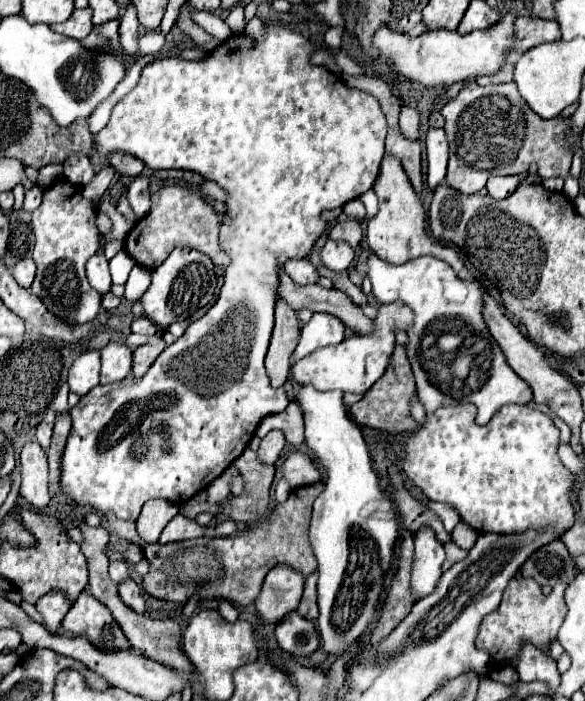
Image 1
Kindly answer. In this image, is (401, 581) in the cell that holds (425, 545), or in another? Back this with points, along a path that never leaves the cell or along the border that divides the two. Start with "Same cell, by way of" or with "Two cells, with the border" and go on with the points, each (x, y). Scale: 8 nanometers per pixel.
Two cells, with the border (413, 533), (415, 554), (411, 573), (411, 591), (414, 593), (415, 599), (417, 601)

